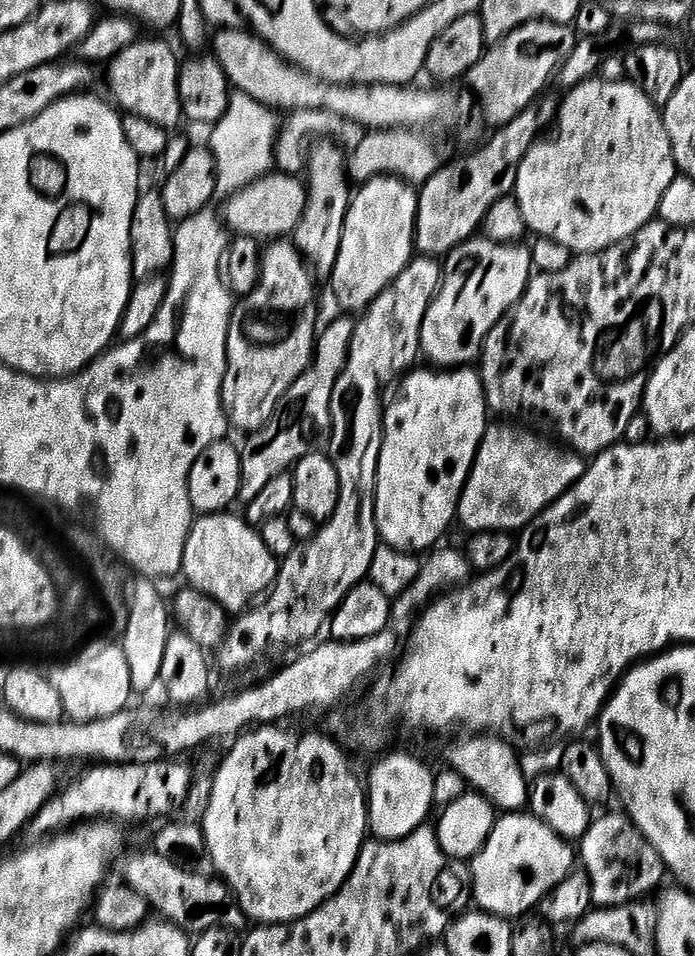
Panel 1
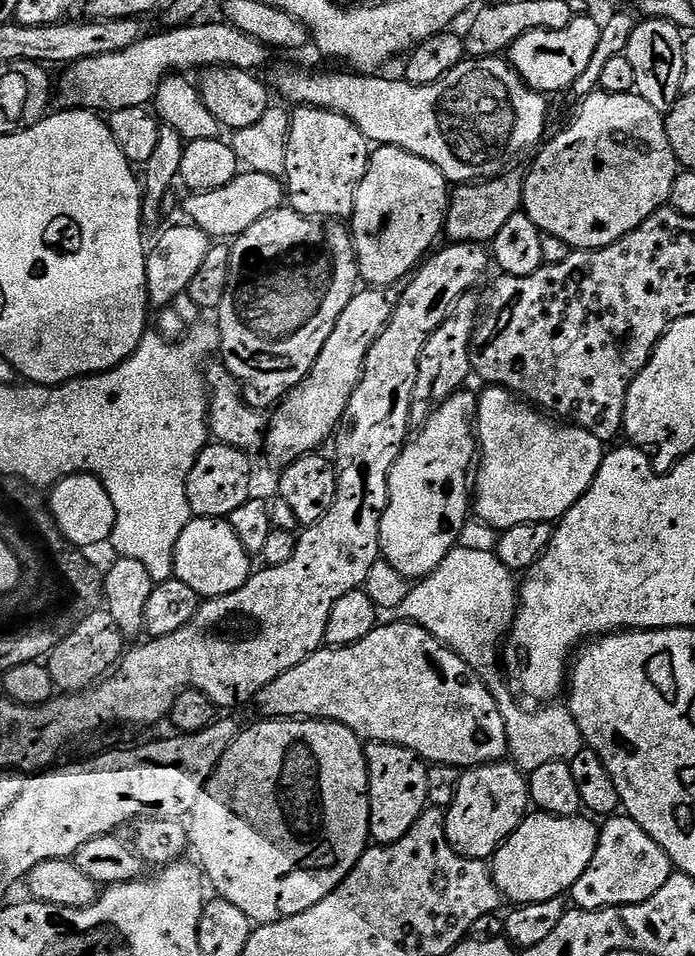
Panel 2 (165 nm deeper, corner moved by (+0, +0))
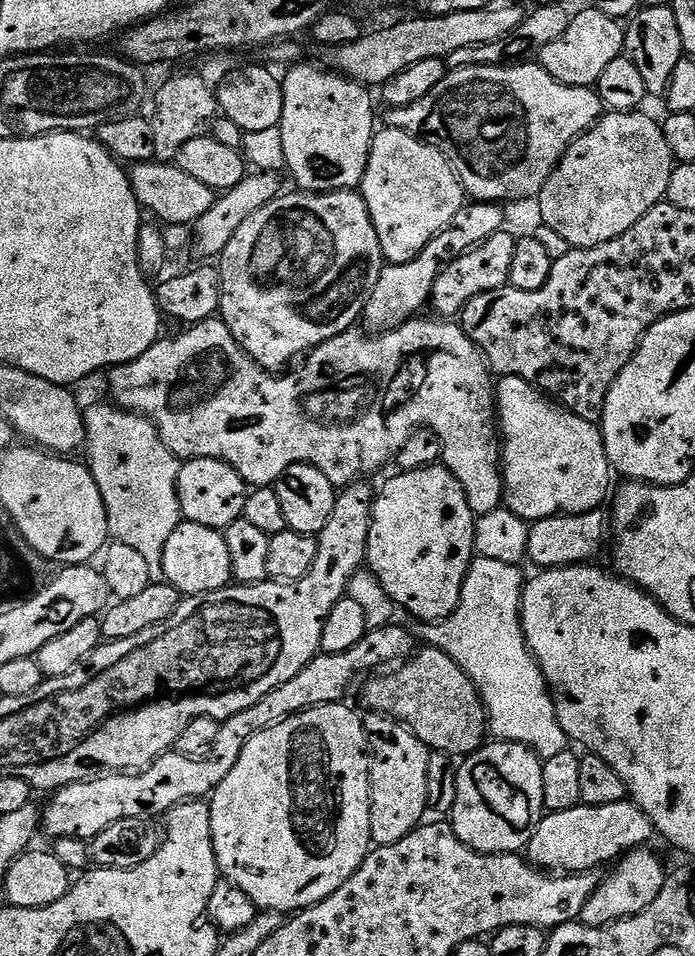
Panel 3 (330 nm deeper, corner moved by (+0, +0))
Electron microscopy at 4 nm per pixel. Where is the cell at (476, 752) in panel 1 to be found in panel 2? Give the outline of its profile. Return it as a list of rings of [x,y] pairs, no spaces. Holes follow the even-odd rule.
[[[395,622],[396,624],[381,623],[362,642],[354,642],[345,648],[320,647],[317,652],[311,652],[298,666],[286,670],[286,674],[278,674],[270,686],[266,686],[257,694],[254,707],[264,718],[283,718],[285,720],[329,720],[335,724],[346,726],[355,736],[360,737],[361,741],[373,744],[397,744],[406,750],[410,750],[414,755],[429,765],[445,764],[451,768],[467,770],[469,768],[479,768],[482,764],[494,764],[503,761],[509,755],[508,739],[506,738],[506,722],[502,718],[502,710],[494,698],[494,694],[482,682],[479,674],[470,667],[458,654],[454,654],[442,642],[430,635],[422,626],[411,622]]]

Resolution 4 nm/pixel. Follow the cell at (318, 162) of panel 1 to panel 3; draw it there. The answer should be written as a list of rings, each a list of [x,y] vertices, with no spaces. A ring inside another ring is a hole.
[[[297,62],[282,76],[285,105],[279,130],[282,146],[286,150],[286,172],[296,179],[295,187],[302,192],[346,192],[359,189],[364,180],[372,149],[372,137],[378,131],[376,112],[372,109],[372,96],[367,87],[339,72],[315,68],[312,64]]]

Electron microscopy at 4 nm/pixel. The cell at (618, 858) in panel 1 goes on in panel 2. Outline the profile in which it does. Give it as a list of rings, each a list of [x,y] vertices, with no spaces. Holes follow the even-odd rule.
[[[613,814],[599,825],[596,849],[580,877],[572,883],[572,904],[594,910],[617,908],[623,904],[637,904],[658,894],[664,883],[674,874],[670,857],[626,814]]]

